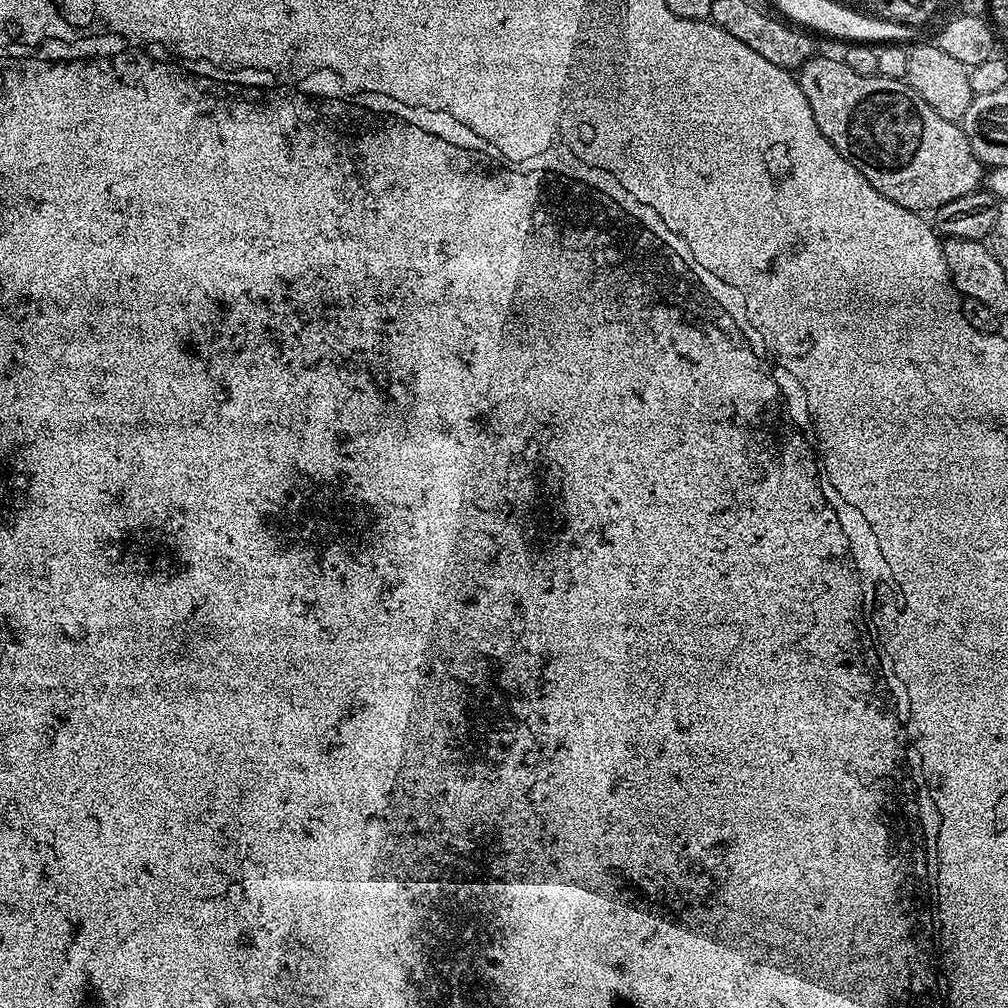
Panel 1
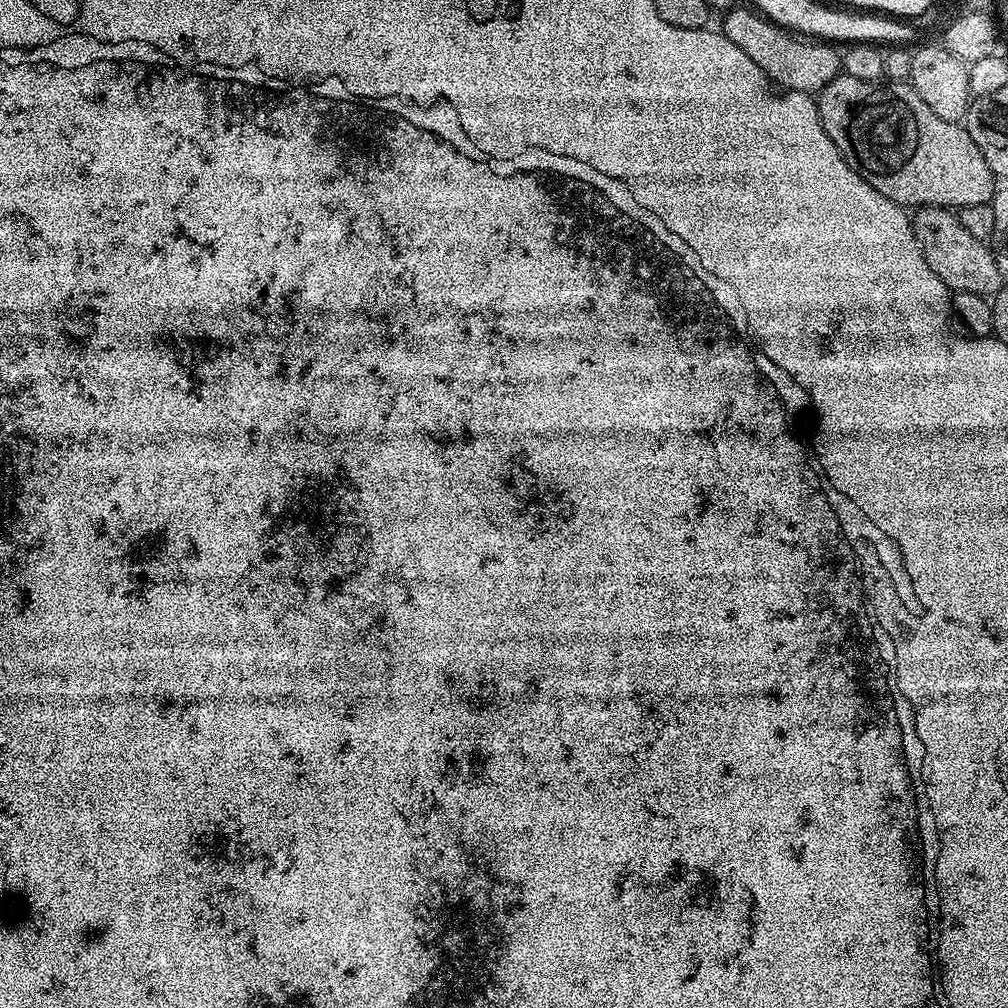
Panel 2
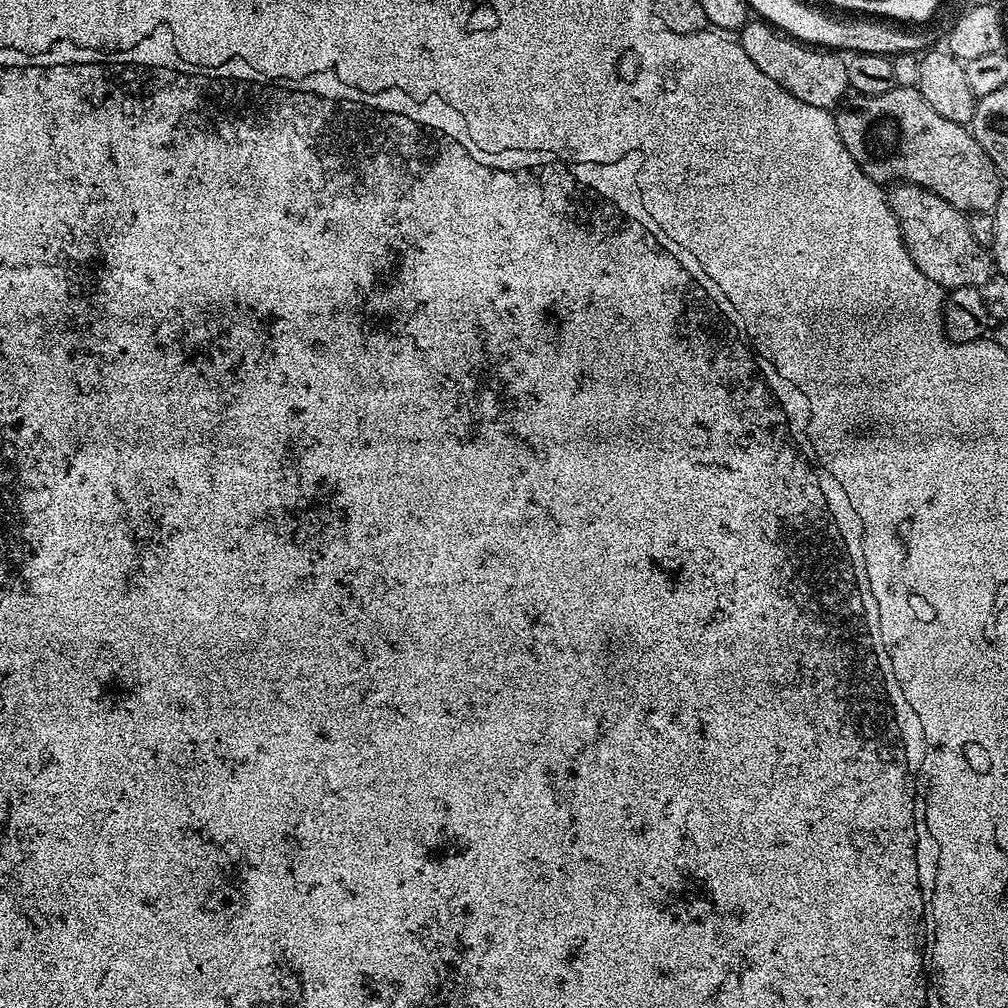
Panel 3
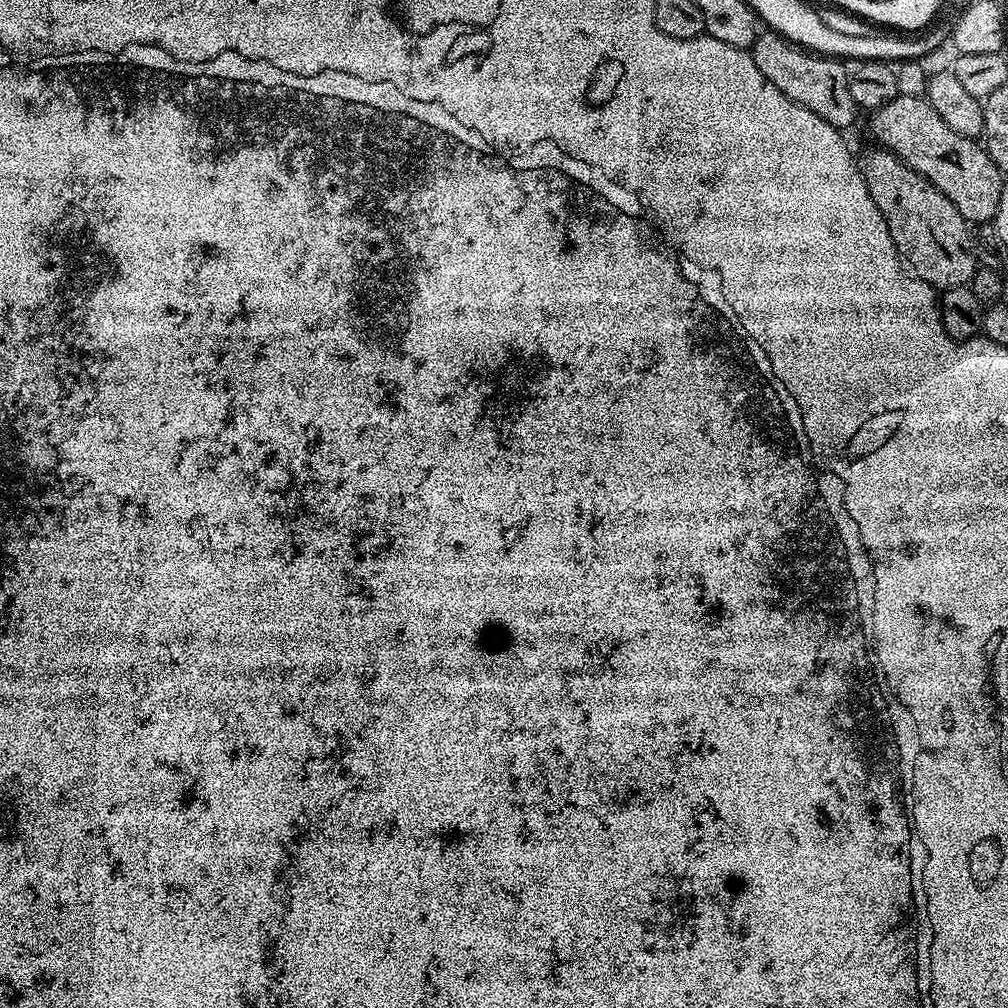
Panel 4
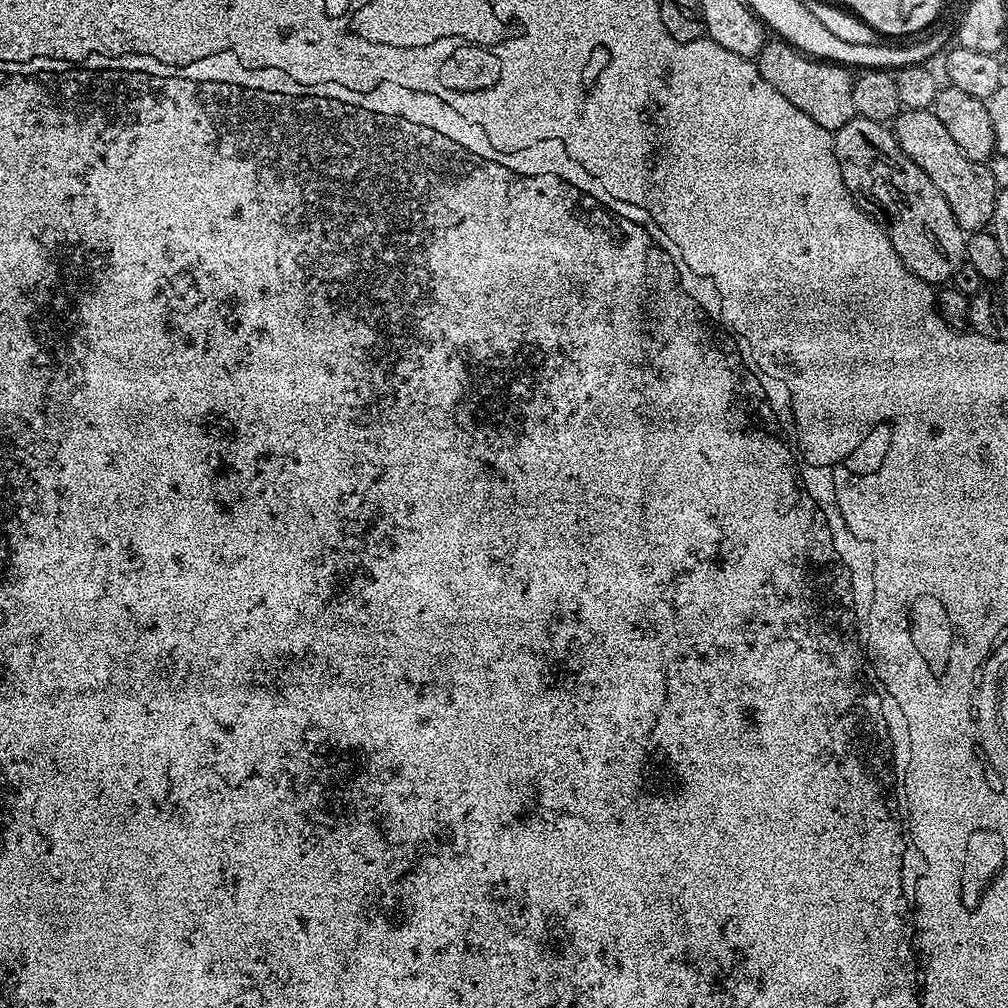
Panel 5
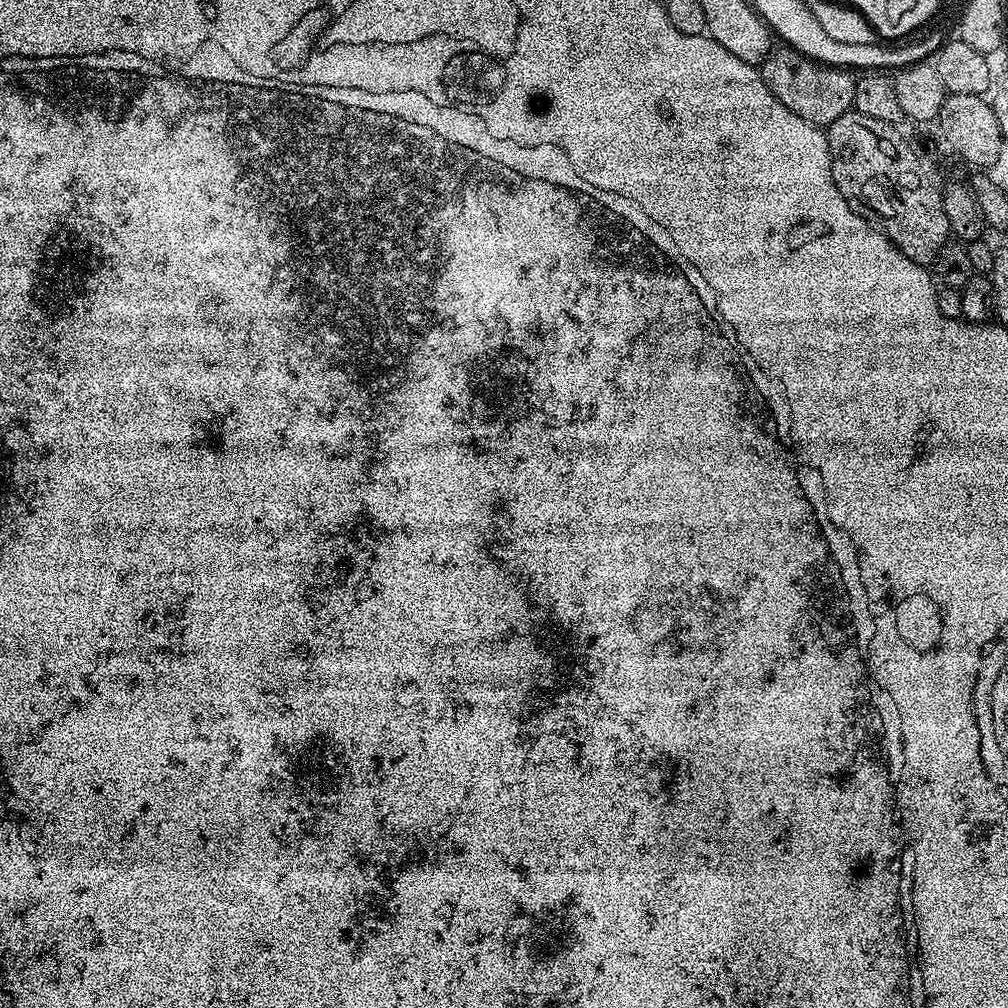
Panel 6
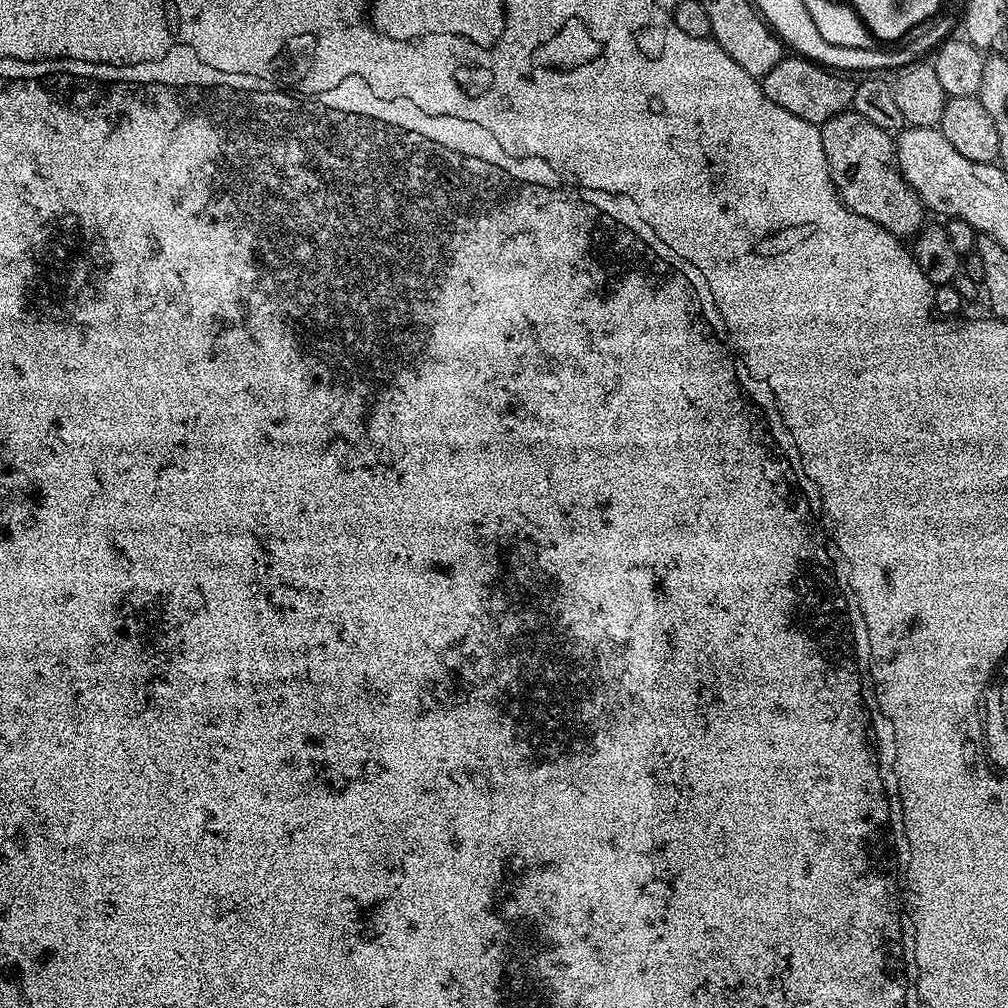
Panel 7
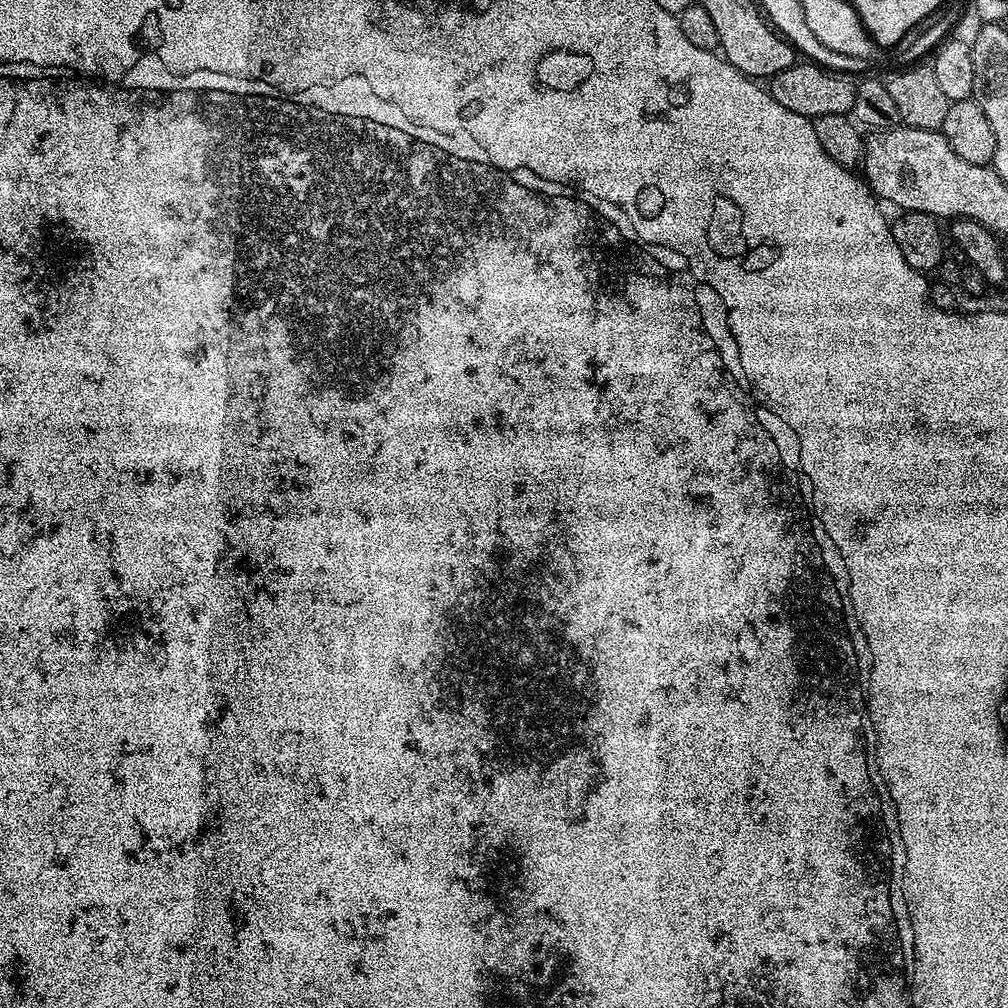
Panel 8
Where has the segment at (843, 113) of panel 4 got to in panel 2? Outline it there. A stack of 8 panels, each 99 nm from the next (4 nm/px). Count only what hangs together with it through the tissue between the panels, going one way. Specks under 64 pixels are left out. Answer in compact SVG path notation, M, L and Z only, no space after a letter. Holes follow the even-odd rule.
M733 6L723 13L722 31L742 54L747 54L754 61L754 66L768 75L773 85L789 92L807 92L819 94L835 76L841 75L842 56L835 52L828 42L817 42L812 38L801 38L787 28L769 20L763 12L757 12L751 6L739 8Z

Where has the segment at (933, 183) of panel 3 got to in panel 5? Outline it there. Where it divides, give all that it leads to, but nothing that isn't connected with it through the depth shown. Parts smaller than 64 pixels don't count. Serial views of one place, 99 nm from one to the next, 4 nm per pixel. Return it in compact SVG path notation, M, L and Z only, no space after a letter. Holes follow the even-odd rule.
M909 108L901 111L894 121L894 131L898 146L942 190L946 202L950 202L950 210L954 210L954 218L958 226L963 228L965 233L971 234L987 229L992 223L992 215L996 209L996 193L998 183L996 176L988 169L987 163L979 164L966 154L950 138L946 126L938 122L935 111L927 108Z

